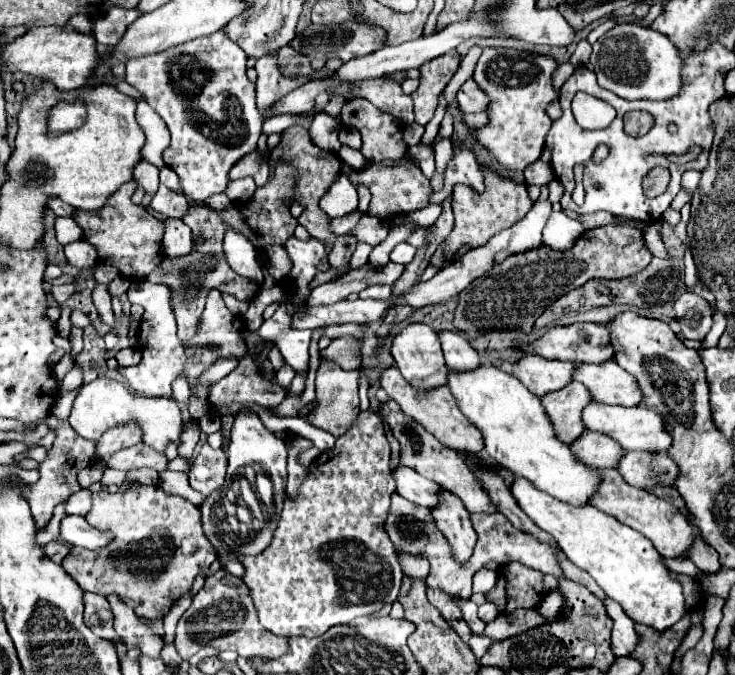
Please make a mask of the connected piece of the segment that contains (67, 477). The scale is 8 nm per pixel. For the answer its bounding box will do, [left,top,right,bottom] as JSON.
[24,415,96,529]

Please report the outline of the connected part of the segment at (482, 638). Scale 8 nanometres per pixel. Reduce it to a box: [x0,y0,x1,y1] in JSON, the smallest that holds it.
[468,635,492,659]

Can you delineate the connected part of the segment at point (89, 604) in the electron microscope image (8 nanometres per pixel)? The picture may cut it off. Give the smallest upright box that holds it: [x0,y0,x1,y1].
[84,593,118,641]

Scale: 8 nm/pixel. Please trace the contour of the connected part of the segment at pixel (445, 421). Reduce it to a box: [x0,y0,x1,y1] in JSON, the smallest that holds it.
[379,366,484,453]

